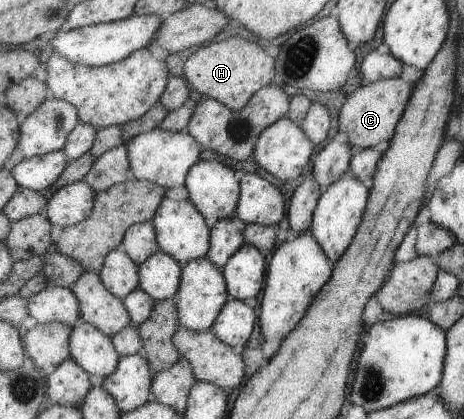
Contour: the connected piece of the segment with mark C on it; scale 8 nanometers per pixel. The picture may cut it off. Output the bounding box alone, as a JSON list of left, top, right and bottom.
[338,78,415,151]

